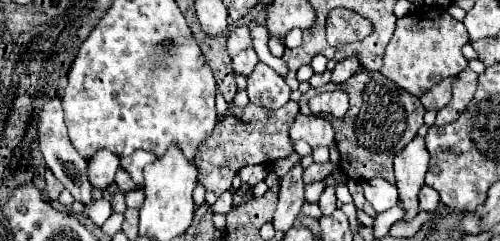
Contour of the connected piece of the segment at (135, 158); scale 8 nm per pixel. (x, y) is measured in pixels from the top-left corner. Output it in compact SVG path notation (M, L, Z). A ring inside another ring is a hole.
M138 150L138 152L130 154L130 156L120 158L120 166L122 166L132 178L136 178L138 186L142 186L142 182L144 182L144 178L142 178L142 170L144 170L146 164L150 164L150 162L154 162L154 160L156 160L156 156L154 156L152 152Z

